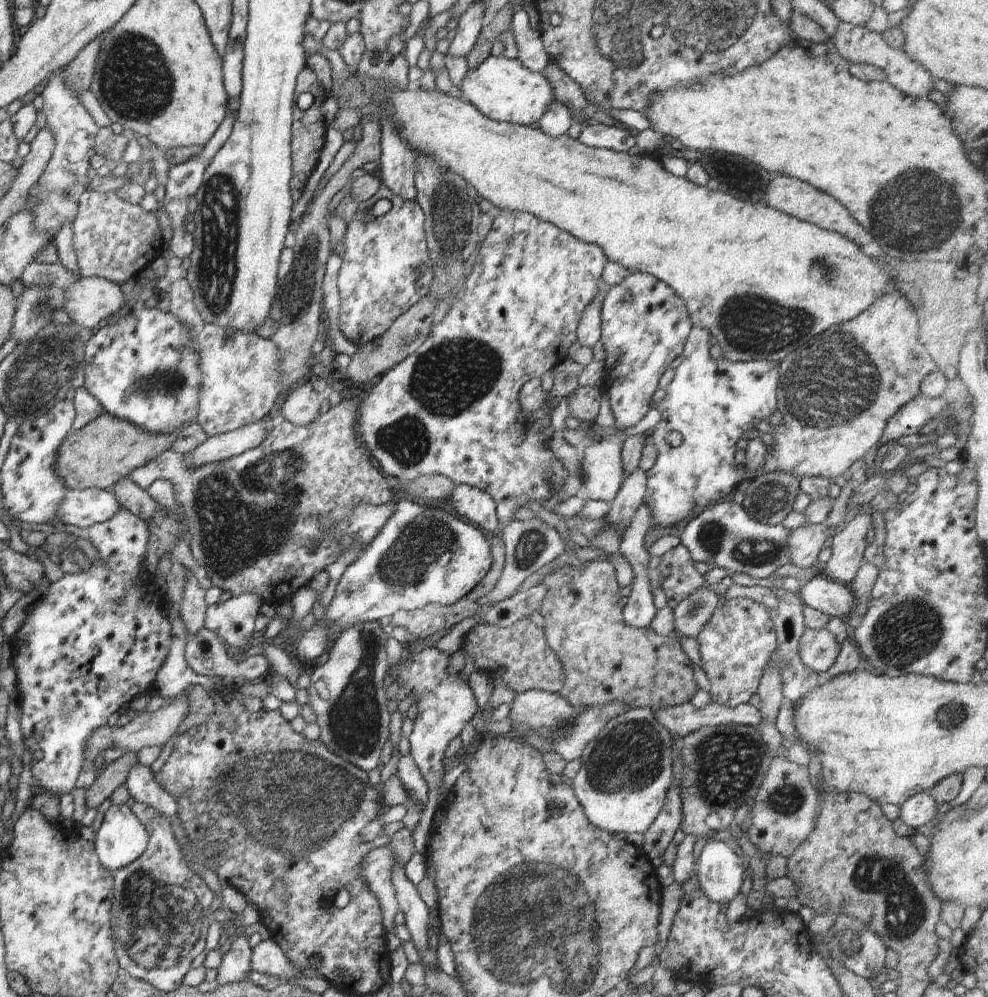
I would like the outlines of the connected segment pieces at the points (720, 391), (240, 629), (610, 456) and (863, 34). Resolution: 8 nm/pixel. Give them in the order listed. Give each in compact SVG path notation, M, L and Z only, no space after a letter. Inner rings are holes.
M693 325L685 342L682 356L684 360L675 369L674 378L665 388L666 395L657 404L662 419L655 426L650 440L655 444L657 457L655 465L645 471L647 476L648 492L645 498L654 518L654 522L662 526L671 526L683 518L690 520L699 514L706 506L720 502L734 488L742 482L744 466L736 464L734 452L738 450L736 444L746 434L746 430L755 428L761 420L777 410L778 387L780 373L779 363L762 359L735 363L725 359L713 359L709 353L710 338L712 335L704 327ZM668 432L680 432L682 443L678 447L666 444Z
M242 593L222 604L208 605L204 627L215 632L233 654L248 650L262 595Z
M626 435L600 439L581 450L582 495L586 499L611 503L620 490L625 470L621 448Z
M842 22L832 38L838 54L851 63L866 63L881 68L887 74L887 81L904 94L927 98L927 94L936 91L933 88L933 76L919 62L914 62L902 49L892 49L880 33L868 30L862 25Z

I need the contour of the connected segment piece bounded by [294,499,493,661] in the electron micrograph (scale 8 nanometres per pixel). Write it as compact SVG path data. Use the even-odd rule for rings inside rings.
M396 499L394 514L376 538L347 566L322 623L300 631L302 637L294 654L312 661L319 657L327 648L326 628L335 624L344 630L354 624L379 621L400 609L424 608L430 602L450 606L465 598L490 570L493 556L489 538L480 528L448 512Z

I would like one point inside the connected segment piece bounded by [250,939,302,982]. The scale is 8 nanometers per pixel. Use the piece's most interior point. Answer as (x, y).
(267, 957)

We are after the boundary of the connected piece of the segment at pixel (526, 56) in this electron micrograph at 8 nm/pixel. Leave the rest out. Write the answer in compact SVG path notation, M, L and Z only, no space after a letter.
M524 10L513 15L509 30L518 48L516 59L524 65L524 68L533 73L541 73L548 64L550 56L544 48L540 31L530 27L528 14Z

